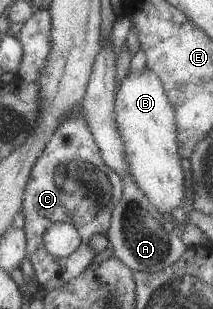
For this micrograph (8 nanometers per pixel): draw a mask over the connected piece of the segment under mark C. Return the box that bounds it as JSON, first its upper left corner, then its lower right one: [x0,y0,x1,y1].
[21,114,123,292]

